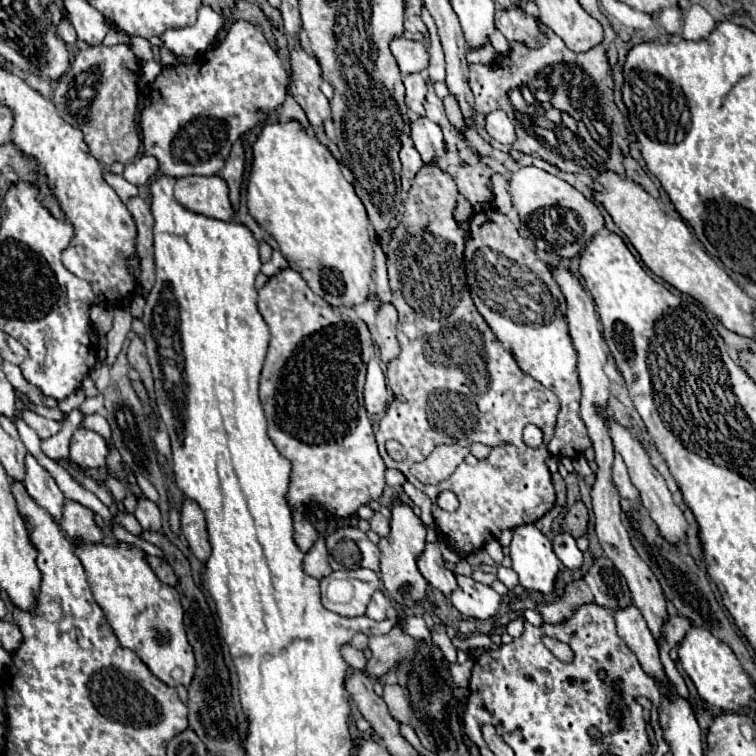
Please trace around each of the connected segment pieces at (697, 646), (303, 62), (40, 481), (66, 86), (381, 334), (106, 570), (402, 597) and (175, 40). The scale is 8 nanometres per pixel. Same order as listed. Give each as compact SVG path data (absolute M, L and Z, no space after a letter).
M691 627L685 633L677 649L677 661L685 669L685 673L691 677L691 681L695 683L699 697L705 699L713 707L719 707L723 711L737 711L737 709L747 707L749 701L755 697L751 679L739 665L735 653L703 627Z
M305 39L289 43L291 55L291 83L289 95L303 107L311 125L321 125L331 117L329 101L321 93L321 65L319 59L307 49Z
M27 453L25 455L25 467L27 467L27 475L25 475L25 489L27 493L43 507L47 509L53 519L59 523L61 519L61 513L63 513L63 503L65 503L65 497L63 493L59 491L55 479L51 477L51 473L39 465L39 461Z
M127 45L103 47L103 53L89 53L87 47L75 55L69 71L57 81L53 91L53 103L59 115L83 133L91 155L105 167L115 161L129 165L141 149L135 129L137 79L139 61Z
M375 297L354 306L358 317L363 320L373 341L381 351L383 363L389 363L399 357L399 341L397 341L397 311L391 303L378 305Z
M119 543L117 547L105 547L105 545L77 545L75 547L75 555L81 559L85 573L87 573L87 581L91 585L91 591L95 595L97 605L103 609L103 613L107 615L107 621L111 625L111 629L115 631L119 643L125 649L131 649L137 653L137 657L149 667L149 671L163 681L169 687L177 687L185 685L189 687L193 677L195 677L195 655L193 649L185 637L185 627L183 627L183 607L179 601L179 593L175 591L175 587L169 587L165 583L161 583L155 573L151 571L151 567L145 561L145 553L127 545L127 543Z
M397 499L397 503L391 507L391 531L387 537L381 537L379 541L380 573L385 589L389 595L401 605L401 607L413 607L427 595L427 581L417 569L417 555L425 547L425 533L421 519L413 513L411 505Z
M201 7L197 23L187 29L165 31L161 35L163 47L171 51L175 57L195 57L203 53L209 43L215 39L217 31L223 27L223 19L211 7Z

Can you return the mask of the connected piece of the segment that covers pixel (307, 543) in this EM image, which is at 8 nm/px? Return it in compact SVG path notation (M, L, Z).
M303 505L297 507L293 519L295 519L295 521L293 521L293 525L295 525L295 541L297 541L299 549L301 549L303 553L307 553L309 547L313 545L313 541L317 539L317 531L315 531L315 527L311 525L309 515L307 515L307 509L305 509Z

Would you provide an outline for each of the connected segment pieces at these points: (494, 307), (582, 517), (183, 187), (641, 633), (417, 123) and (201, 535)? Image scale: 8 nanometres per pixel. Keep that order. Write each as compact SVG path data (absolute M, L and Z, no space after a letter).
M493 211L493 217L487 213L475 213L469 219L469 239L465 243L465 273L469 291L473 297L473 303L477 311L483 315L495 337L501 341L501 345L515 355L521 369L527 371L533 379L537 379L541 385L555 391L555 395L561 401L561 411L557 415L555 433L547 445L549 453L555 457L579 457L583 451L591 445L591 439L587 435L585 423L579 417L579 399L581 399L581 387L577 377L577 355L571 345L567 319L565 319L565 299L563 293L553 279L547 265L537 257L535 247L529 239L519 235L517 225L503 213Z
M575 501L575 505L571 505L563 517L561 523L561 531L579 537L585 535L587 531L587 507L583 505L583 501Z
M183 177L175 181L173 187L175 201L185 209L207 215L219 221L231 221L233 209L229 203L229 191L221 177Z
M635 603L627 605L625 609L613 611L613 617L617 621L619 637L631 647L631 651L637 655L643 669L655 679L659 679L659 675L665 675L663 665L659 663L659 651L655 647L655 637L651 635L647 621L643 619Z
M419 117L419 119L411 121L411 139L425 163L431 161L435 155L441 157L445 151L443 133L441 133L439 125L429 121L427 117Z
M185 499L183 509L181 509L181 531L183 531L185 539L187 539L189 549L193 551L193 555L199 561L205 563L209 553L211 553L209 541L207 541L205 517L203 517L201 507L195 501L191 501L191 499Z

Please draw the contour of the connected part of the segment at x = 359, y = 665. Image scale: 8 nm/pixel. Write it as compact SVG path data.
M351 645L343 647L343 657L347 659L347 663L349 663L353 669L359 669L359 671L363 671L363 669L367 667L367 659L365 659L363 651L357 651L357 649L353 649Z

